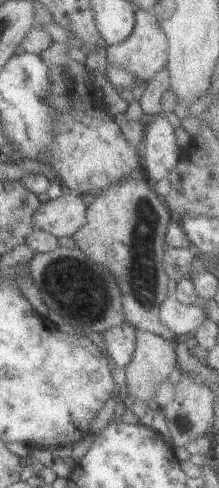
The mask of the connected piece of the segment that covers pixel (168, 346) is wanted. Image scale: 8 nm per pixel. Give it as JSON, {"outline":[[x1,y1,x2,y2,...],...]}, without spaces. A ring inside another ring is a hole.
{"outline":[[134,329,134,351,129,362,124,366,125,388,127,396,131,396,134,401,139,400,146,404,151,404,154,398,156,386,167,382,167,376,175,368,175,343,166,341,159,335]]}

